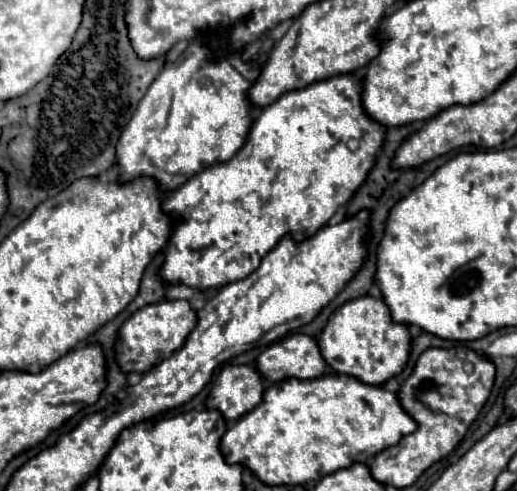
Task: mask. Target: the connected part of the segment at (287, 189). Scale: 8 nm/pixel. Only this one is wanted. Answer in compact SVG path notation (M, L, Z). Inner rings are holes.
M344 73L284 93L258 113L248 143L232 159L202 169L182 187L166 193L164 211L184 221L172 229L160 275L172 285L186 283L200 291L224 287L226 283L248 277L286 233L292 233L300 241L326 225L338 207L348 203L366 181L386 137L386 127L374 121L362 107L362 85L362 77ZM350 139L358 141L358 149L348 147Z

